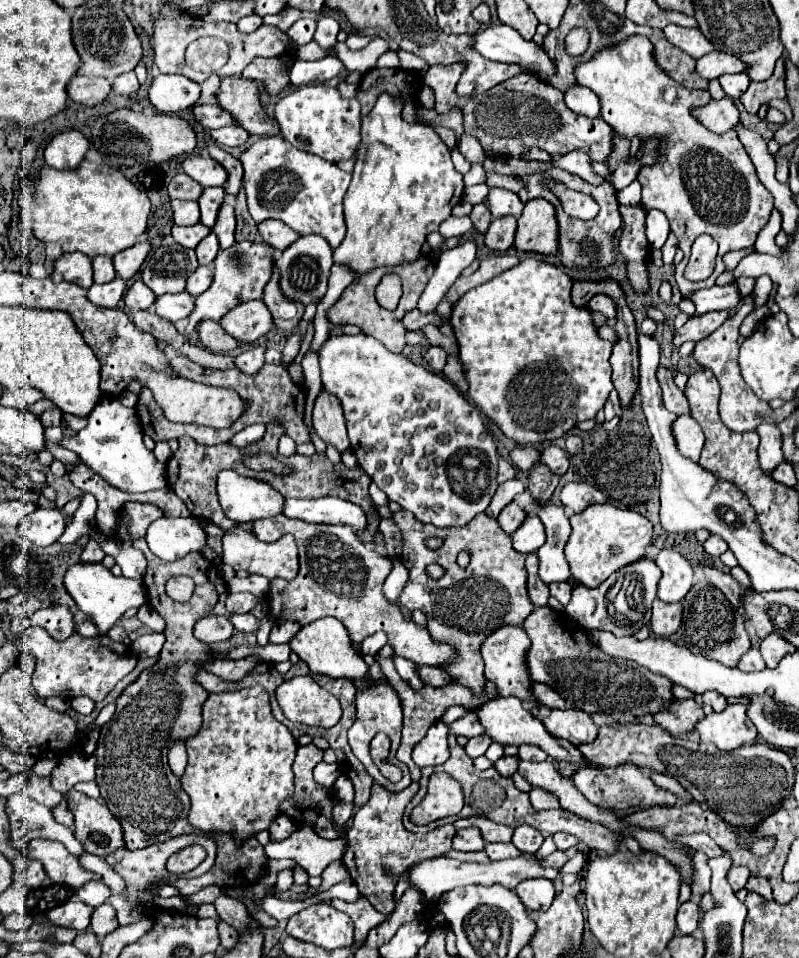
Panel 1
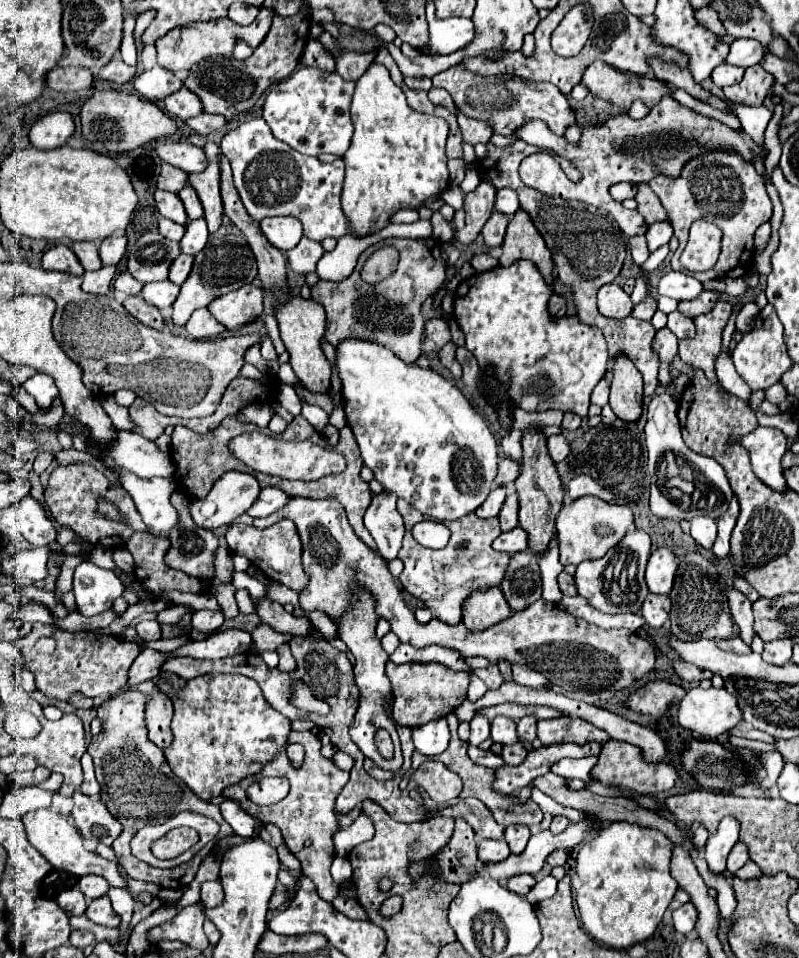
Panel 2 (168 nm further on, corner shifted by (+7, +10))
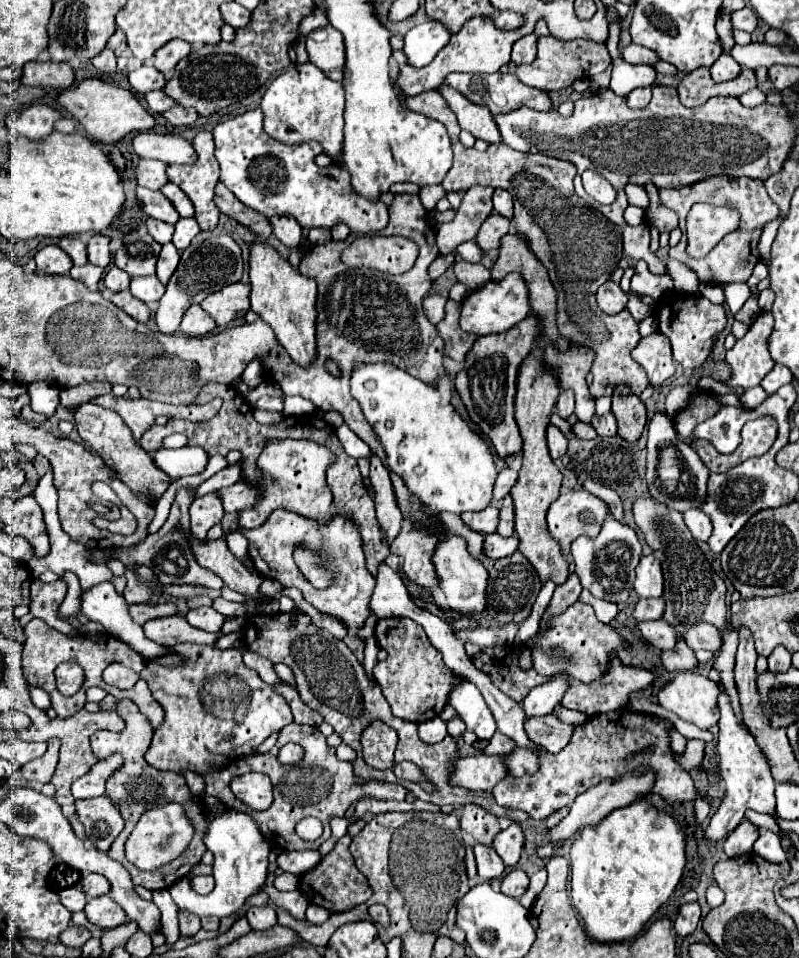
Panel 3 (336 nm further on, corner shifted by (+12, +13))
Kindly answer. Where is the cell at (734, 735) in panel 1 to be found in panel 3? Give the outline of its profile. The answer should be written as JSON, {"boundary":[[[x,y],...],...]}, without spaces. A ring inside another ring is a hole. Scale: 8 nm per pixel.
{"boundary":[[[679,673],[675,679],[667,681],[659,693],[659,705],[683,721],[695,723],[701,729],[709,729],[719,721],[717,707],[717,683],[703,675],[695,673]]]}

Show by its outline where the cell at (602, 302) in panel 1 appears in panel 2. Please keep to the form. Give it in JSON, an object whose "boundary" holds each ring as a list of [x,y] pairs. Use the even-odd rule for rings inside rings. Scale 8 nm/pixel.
{"boundary":[[[606,284],[598,290],[598,310],[608,318],[626,318],[632,312],[630,296],[616,284]]]}

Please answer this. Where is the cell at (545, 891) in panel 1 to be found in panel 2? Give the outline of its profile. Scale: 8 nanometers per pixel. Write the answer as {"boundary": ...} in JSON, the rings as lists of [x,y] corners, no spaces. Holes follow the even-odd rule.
{"boundary":[[[520,874],[520,876],[514,876],[508,880],[508,890],[520,894],[520,896],[526,896],[536,884],[536,878],[530,876],[530,874]]]}

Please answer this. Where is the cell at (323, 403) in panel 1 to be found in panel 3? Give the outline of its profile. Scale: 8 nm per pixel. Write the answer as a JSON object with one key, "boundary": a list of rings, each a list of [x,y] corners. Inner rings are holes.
{"boundary":[[[253,243],[249,249],[249,281],[251,281],[251,309],[275,331],[279,343],[287,349],[291,359],[307,367],[315,359],[315,301],[317,301],[317,285],[315,279],[305,277],[301,271],[293,269],[293,265],[279,255],[267,243]]]}

